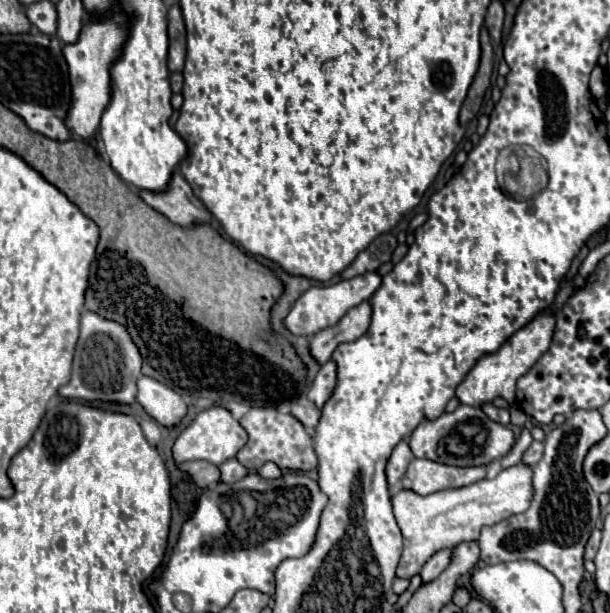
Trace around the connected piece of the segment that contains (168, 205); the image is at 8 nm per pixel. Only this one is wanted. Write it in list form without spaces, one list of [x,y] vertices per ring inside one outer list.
[[[175,170],[175,176],[171,178],[167,192],[161,194],[139,192],[139,194],[151,208],[155,208],[163,216],[167,216],[173,224],[179,224],[183,228],[193,224],[209,224],[213,220],[211,212],[203,206],[203,202],[195,198],[181,170]]]

